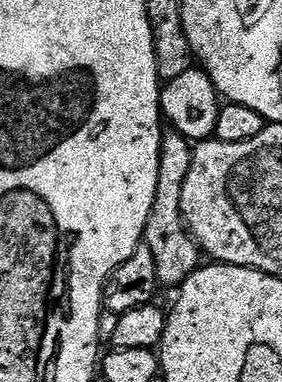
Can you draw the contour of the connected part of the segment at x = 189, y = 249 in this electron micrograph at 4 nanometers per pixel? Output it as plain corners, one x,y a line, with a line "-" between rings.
164,132
159,144
157,195
153,199
153,211
149,211
149,219
143,232
143,241
149,251
153,251
153,263
157,263
157,279
163,287
182,286
183,282
189,279
189,275
201,265
201,250
187,232
187,226
183,223
183,212
179,210
181,187
185,183
185,175
189,175
192,152
192,142
180,133

